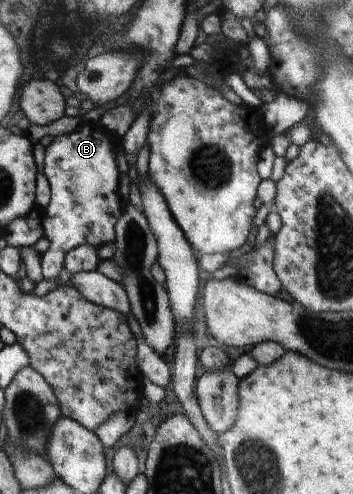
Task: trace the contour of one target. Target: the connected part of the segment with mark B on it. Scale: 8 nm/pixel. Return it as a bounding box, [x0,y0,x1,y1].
[41,122,124,279]

